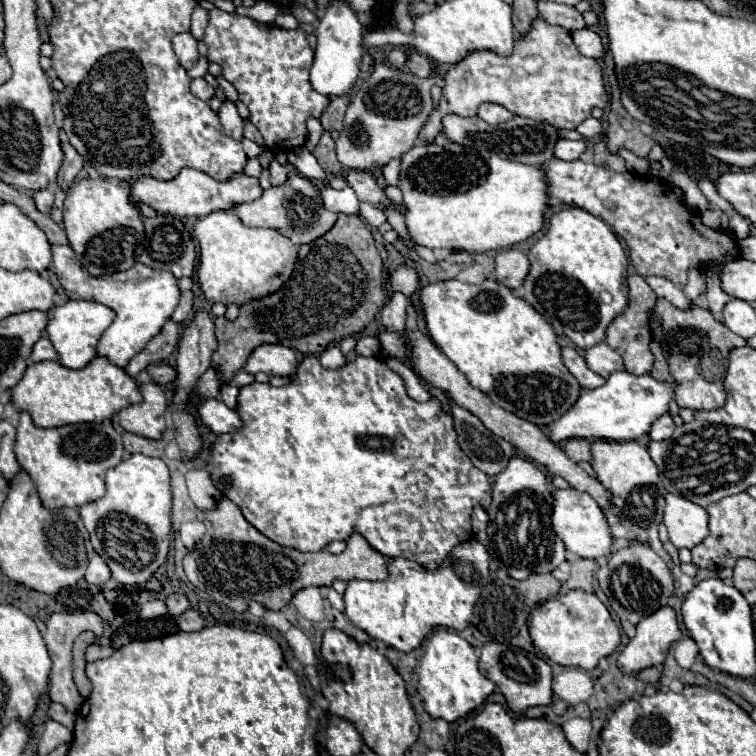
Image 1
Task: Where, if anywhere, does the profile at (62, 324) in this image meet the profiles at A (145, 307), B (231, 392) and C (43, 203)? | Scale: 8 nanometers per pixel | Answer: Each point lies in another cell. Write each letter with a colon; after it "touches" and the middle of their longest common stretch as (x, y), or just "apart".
A: touches (98, 303)
B: apart
C: apart

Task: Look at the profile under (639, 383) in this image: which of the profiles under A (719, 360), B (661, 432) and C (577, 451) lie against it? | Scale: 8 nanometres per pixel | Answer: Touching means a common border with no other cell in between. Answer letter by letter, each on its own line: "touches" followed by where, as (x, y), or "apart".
A: touches (673, 389)
B: touches (656, 419)
C: touches (578, 437)

